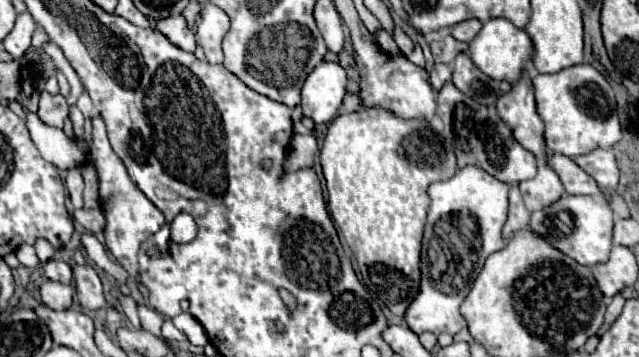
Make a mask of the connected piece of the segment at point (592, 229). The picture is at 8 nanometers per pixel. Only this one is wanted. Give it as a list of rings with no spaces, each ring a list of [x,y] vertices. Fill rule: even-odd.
[[[563,196],[559,202],[555,202],[549,208],[543,208],[539,212],[531,214],[531,230],[535,230],[539,236],[543,236],[549,244],[553,244],[557,250],[567,254],[569,258],[577,260],[583,266],[595,266],[599,262],[607,262],[611,252],[611,232],[613,232],[613,212],[611,206],[603,198],[591,198],[591,196]],[[557,212],[569,212],[573,216],[575,228],[571,234],[559,232],[559,226],[555,224]]]

